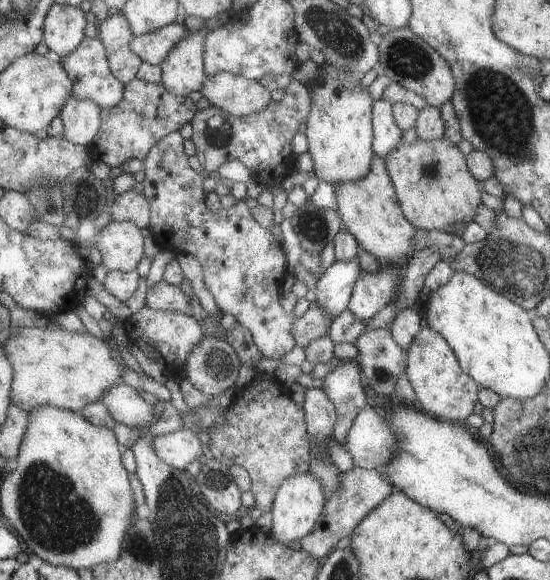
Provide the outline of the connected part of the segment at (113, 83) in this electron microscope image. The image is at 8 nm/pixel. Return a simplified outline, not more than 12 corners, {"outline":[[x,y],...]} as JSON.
{"outline":[[99,37],[83,39],[63,59],[73,99],[103,109],[121,102]]}

